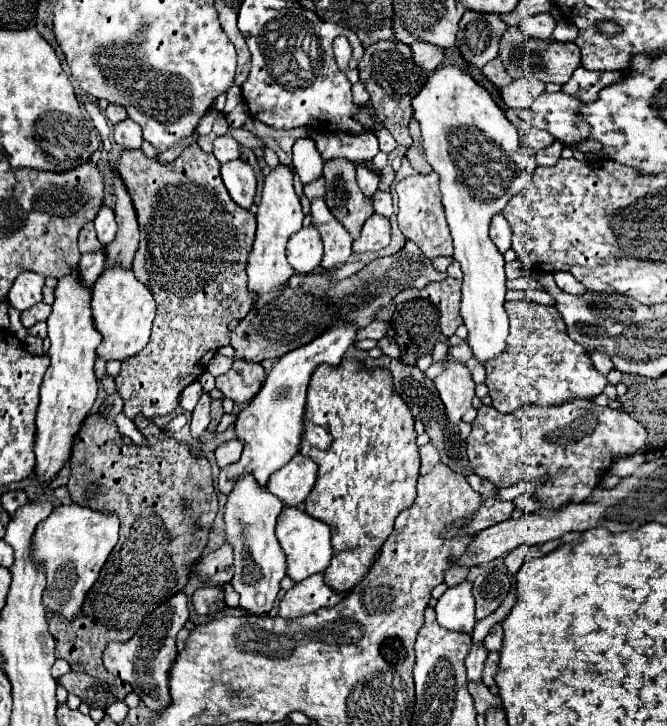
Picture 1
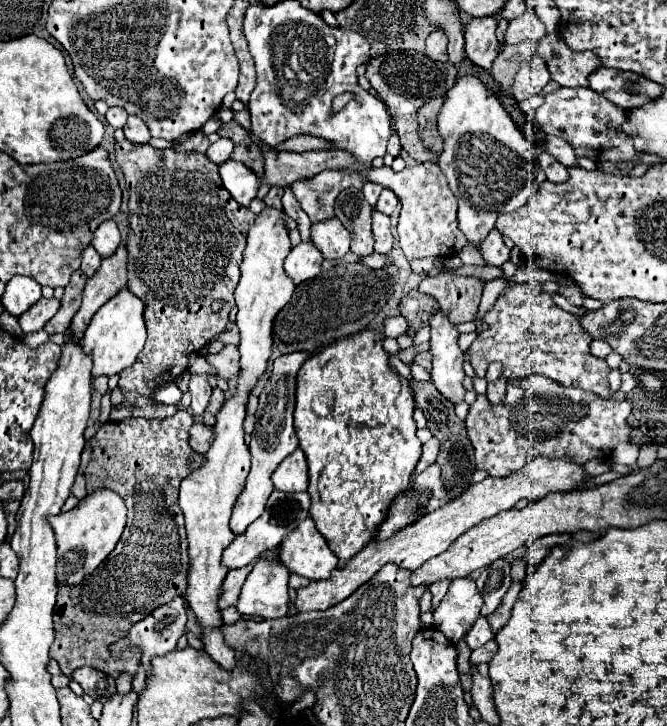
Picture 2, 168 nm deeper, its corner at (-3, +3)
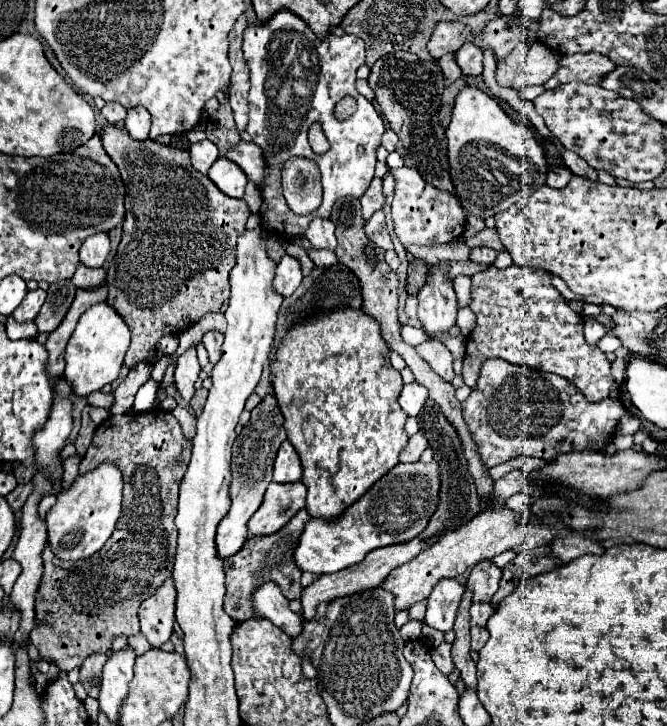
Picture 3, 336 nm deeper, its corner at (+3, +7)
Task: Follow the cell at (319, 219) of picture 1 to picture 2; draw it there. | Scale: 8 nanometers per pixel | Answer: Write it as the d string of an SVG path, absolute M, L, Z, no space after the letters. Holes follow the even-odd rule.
M337 218L313 224L311 238L325 258L343 258L349 252L351 234Z

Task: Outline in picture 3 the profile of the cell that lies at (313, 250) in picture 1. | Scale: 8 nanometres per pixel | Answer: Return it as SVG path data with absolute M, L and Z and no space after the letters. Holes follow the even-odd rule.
M285 254L281 258L281 262L277 264L277 272L275 272L275 280L273 280L273 288L283 294L283 296L291 296L297 286L303 280L303 272L301 272L301 262L289 254Z

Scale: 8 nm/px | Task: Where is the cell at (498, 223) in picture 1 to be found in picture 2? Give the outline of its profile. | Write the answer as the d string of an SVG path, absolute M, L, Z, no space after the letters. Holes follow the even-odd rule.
M497 230L489 232L489 236L479 246L479 250L481 250L481 254L489 266L501 266L509 260L509 248L503 244L501 234Z

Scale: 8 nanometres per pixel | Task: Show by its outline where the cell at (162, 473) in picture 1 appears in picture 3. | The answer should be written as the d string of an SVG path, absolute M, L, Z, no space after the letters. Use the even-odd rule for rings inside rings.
M155 408L155 410L149 410L149 412L141 412L141 414L121 414L121 416L109 416L95 432L93 436L93 442L87 450L87 454L83 456L81 464L79 464L79 474L87 474L91 470L95 470L99 464L115 464L121 474L123 474L123 482L125 482L125 488L123 488L123 512L117 520L117 526L111 534L111 538L105 542L105 546L101 548L101 552L97 552L97 556L91 556L89 560L81 560L77 564L65 564L61 560L57 560L53 556L53 552L49 548L45 548L43 556L45 556L45 574L43 574L43 580L39 584L39 590L37 590L37 626L33 628L33 646L39 650L39 654L51 662L55 662L59 666L59 670L63 672L71 672L73 668L77 668L81 664L81 660L85 660L87 656L95 654L95 652L101 652L105 654L107 650L111 650L111 644L117 636L121 634L127 634L127 636L133 636L133 634L139 634L139 624L137 624L137 608L143 600L147 600L149 596L153 596L157 592L157 588L171 576L171 570L173 570L173 560L175 560L175 548L177 548L177 528L175 528L175 514L177 514L177 494L179 494L179 482L181 482L181 476L185 474L185 468L191 460L191 442L185 440L183 432L181 432L181 426L177 422L177 418L171 414L171 412L165 412L163 408Z

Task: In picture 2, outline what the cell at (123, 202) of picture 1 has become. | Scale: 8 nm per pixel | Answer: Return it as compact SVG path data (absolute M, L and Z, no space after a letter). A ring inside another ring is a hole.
M119 246L117 252L109 258L103 258L99 272L87 280L83 290L83 304L73 316L69 336L79 342L87 324L91 322L93 314L107 302L111 296L115 296L119 290L127 284L127 250L125 246Z

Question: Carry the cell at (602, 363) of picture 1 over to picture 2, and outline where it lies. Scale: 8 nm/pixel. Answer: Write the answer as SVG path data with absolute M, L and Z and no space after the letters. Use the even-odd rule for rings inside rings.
M595 338L595 340L591 342L591 354L593 354L593 356L597 356L597 358L605 358L609 352L611 352L611 346L609 346L605 340Z

